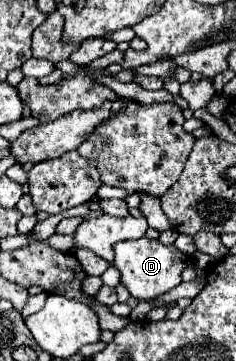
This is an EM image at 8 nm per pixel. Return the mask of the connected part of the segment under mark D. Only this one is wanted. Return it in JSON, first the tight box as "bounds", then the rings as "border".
{"bounds":[114,239,188,299],"border":[[[136,239],[136,241],[120,241],[114,245],[116,259],[114,265],[122,273],[122,283],[128,287],[130,295],[136,299],[156,299],[176,285],[182,283],[182,271],[188,267],[188,255],[176,249],[176,245],[162,245],[158,239]]]}

